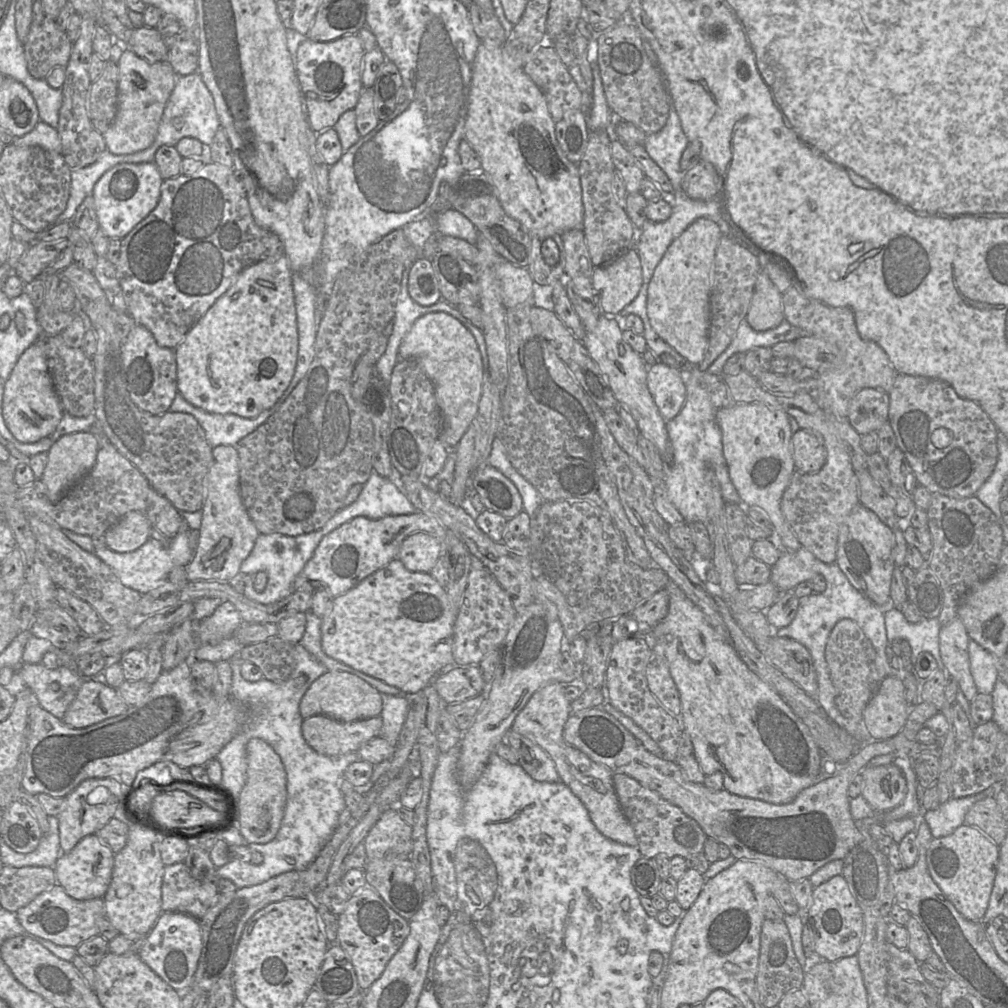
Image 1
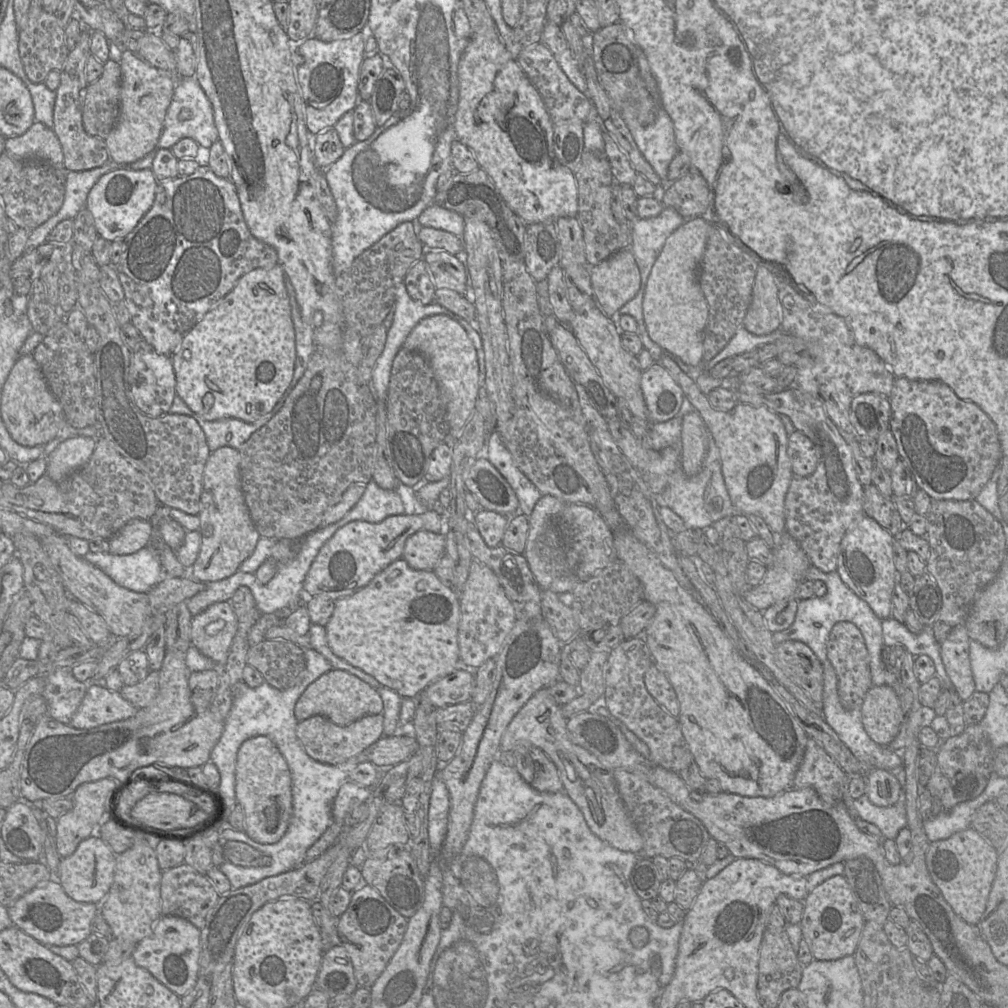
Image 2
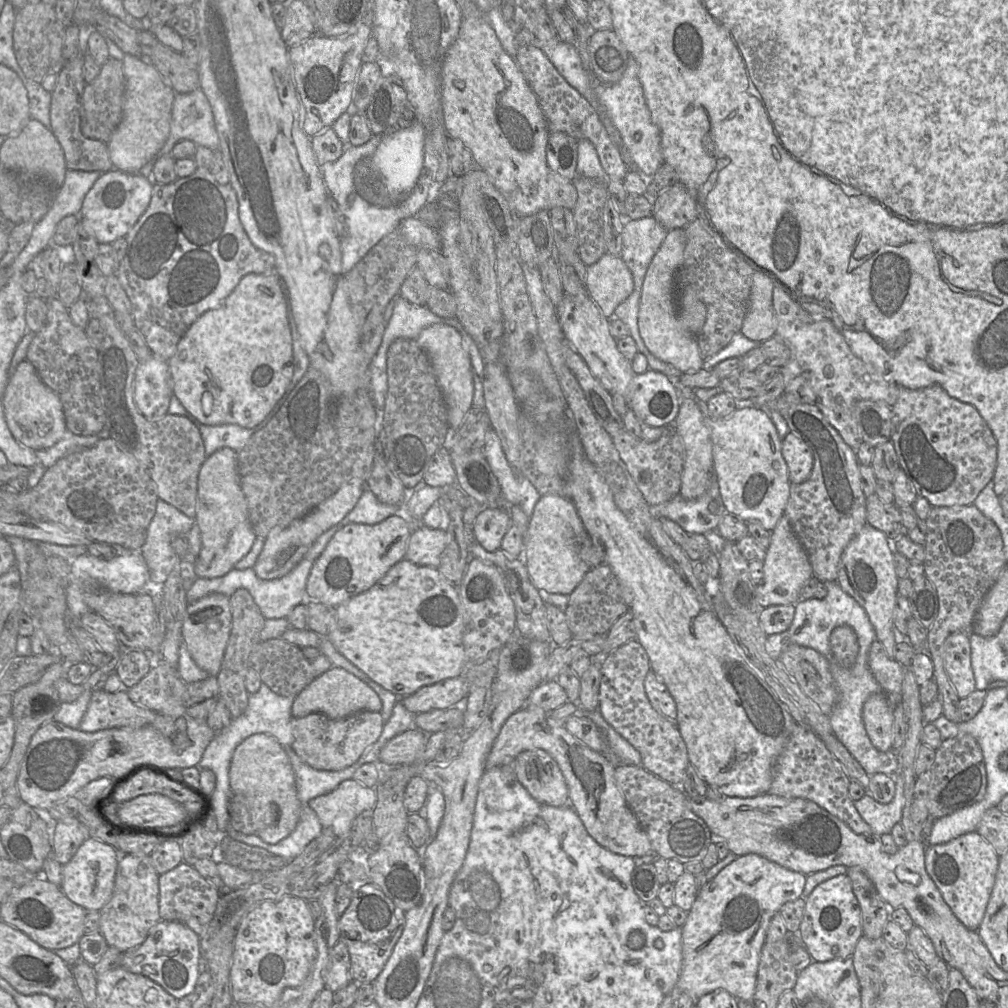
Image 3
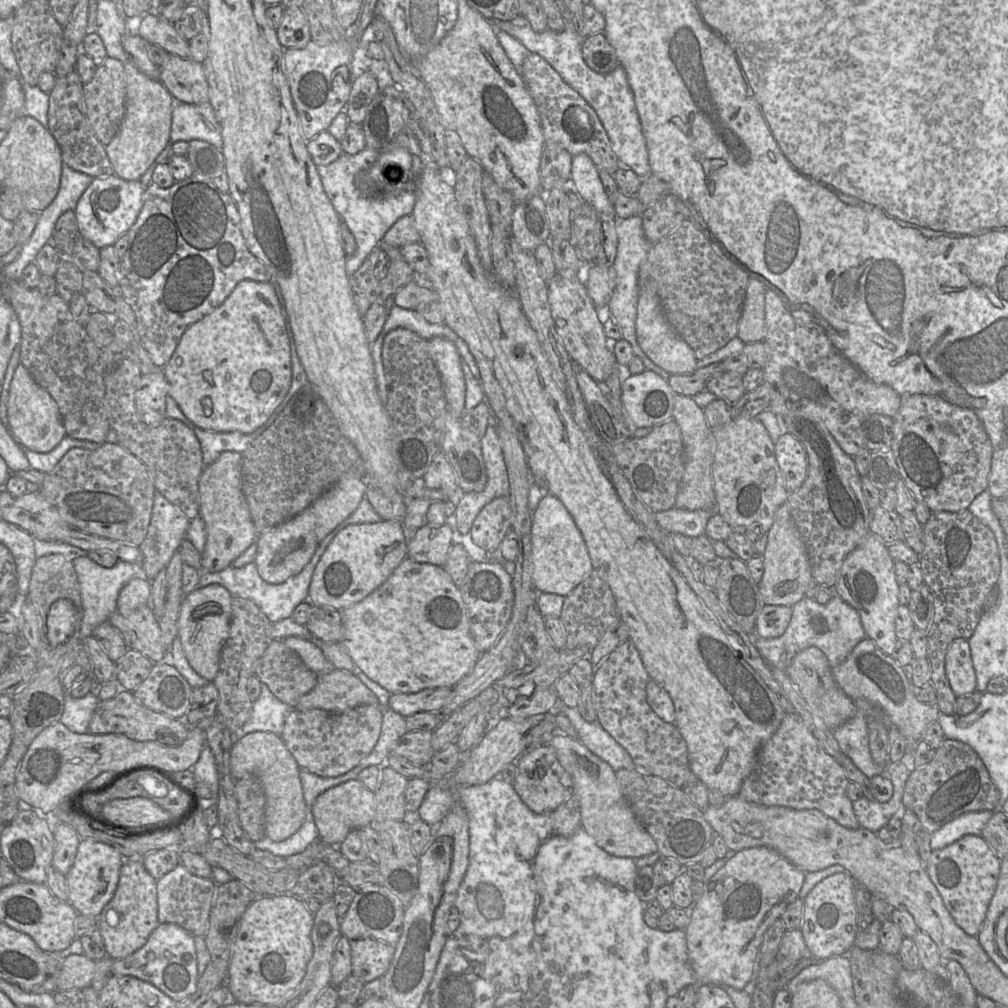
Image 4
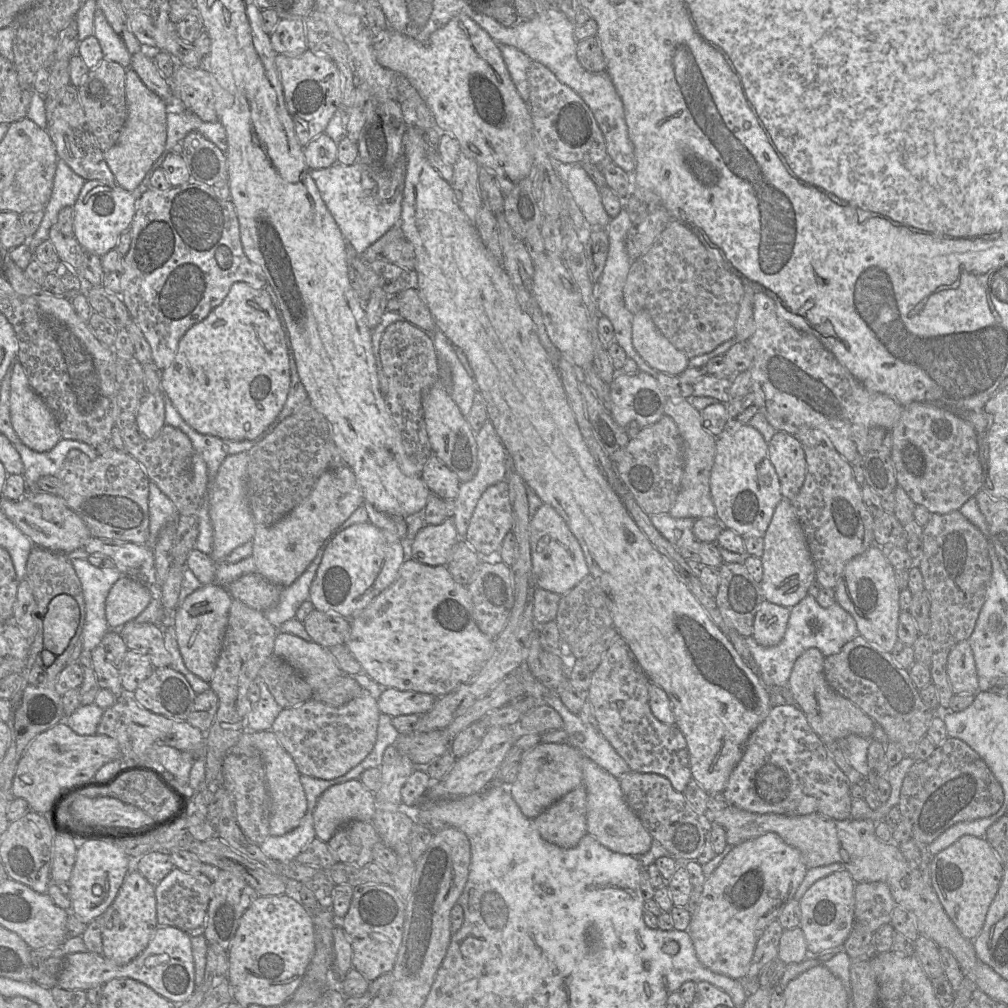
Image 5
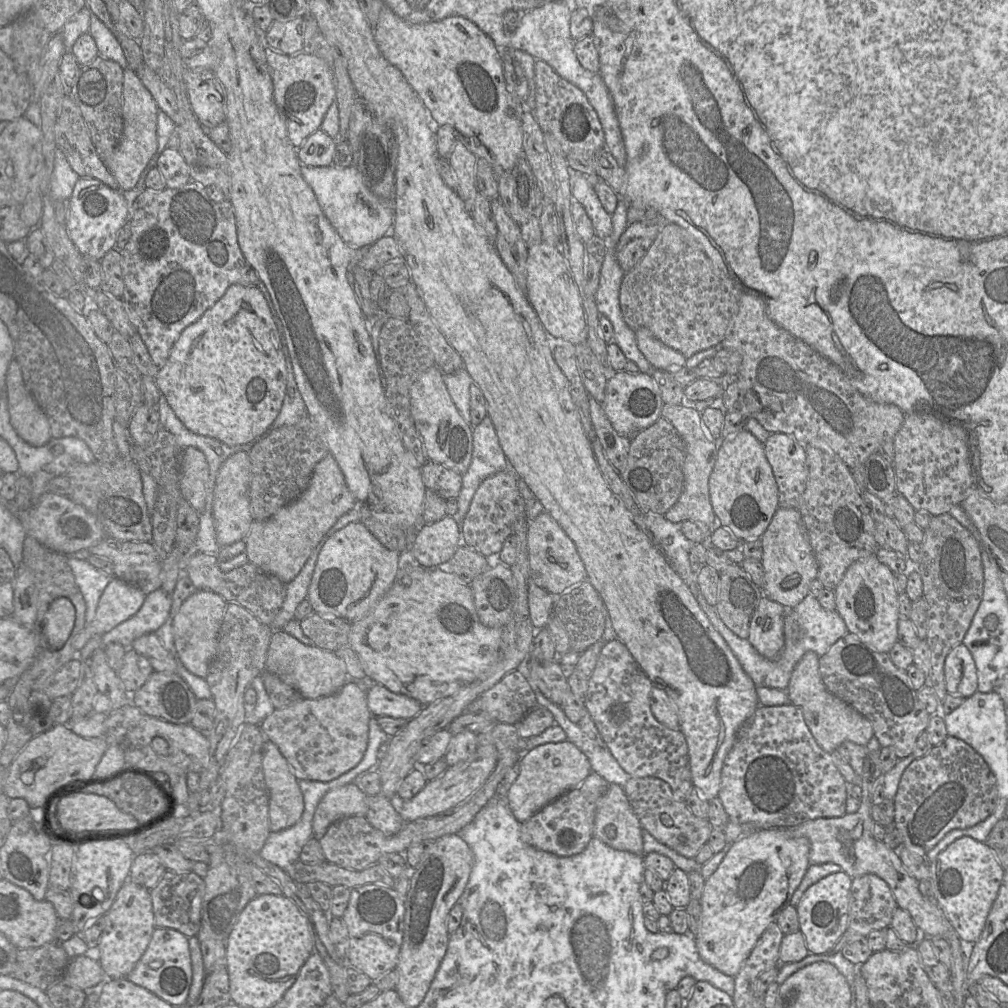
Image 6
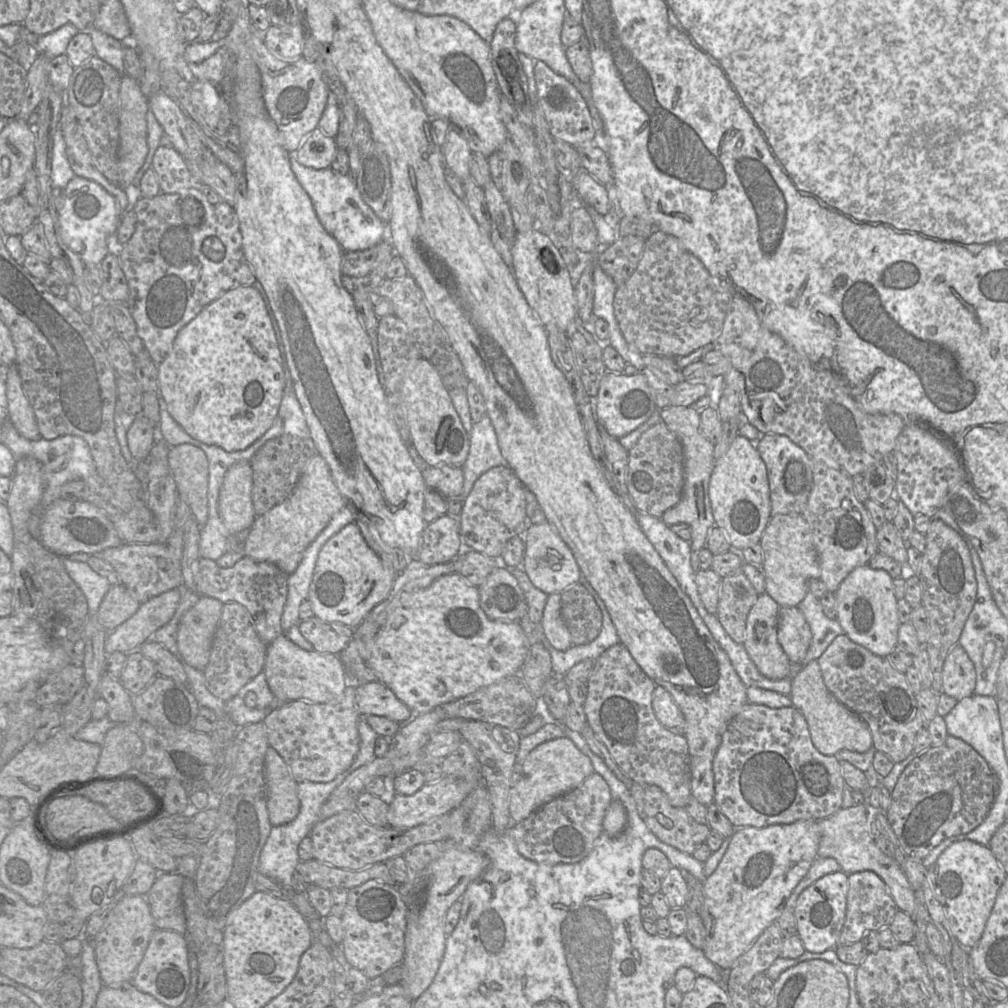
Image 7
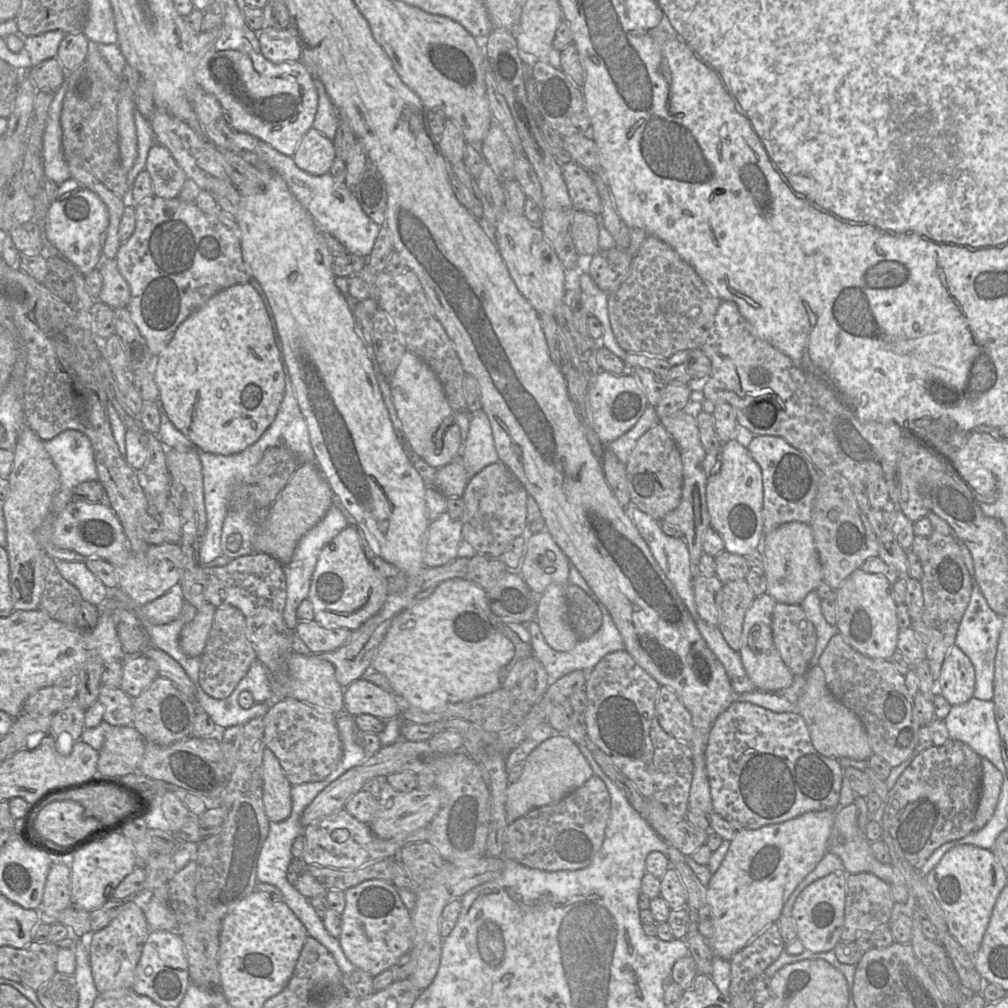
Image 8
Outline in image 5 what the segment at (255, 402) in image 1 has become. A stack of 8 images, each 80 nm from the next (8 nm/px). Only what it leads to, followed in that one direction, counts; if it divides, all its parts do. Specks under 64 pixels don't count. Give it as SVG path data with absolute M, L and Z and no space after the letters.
M235 282L223 302L182 337L172 363L161 370L161 389L183 420L196 431L222 439L243 441L260 435L278 416L291 384L284 333L269 294L245 282Z

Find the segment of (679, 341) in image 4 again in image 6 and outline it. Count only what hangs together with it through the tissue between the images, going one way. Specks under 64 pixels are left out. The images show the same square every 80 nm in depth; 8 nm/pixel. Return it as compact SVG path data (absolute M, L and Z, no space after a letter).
M638 328L635 338L638 349L654 369L671 372L685 366L687 358L657 339L649 329Z

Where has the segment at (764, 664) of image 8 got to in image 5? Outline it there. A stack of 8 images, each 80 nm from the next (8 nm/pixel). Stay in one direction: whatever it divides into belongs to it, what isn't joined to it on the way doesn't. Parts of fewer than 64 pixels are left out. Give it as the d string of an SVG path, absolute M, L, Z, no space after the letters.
M764 600L754 618L752 637L763 646L778 644L787 629L790 608Z

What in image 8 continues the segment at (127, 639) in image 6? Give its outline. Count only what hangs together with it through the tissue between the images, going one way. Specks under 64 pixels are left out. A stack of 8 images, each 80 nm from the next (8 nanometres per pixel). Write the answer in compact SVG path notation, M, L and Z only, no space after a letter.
M179 584L173 586L159 598L140 606L134 612L141 619L146 619L153 625L168 624L176 620L185 600Z

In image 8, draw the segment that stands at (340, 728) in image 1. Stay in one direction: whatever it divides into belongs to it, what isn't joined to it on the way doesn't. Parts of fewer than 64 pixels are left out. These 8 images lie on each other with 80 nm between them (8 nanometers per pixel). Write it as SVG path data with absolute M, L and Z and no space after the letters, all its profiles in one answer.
M293 698L274 699L263 716L264 743L277 757L291 785L325 779L343 756L336 715Z

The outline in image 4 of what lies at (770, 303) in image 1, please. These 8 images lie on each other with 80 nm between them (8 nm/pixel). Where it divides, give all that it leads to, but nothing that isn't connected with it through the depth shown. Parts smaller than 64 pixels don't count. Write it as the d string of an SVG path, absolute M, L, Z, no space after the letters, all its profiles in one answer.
M749 278L738 324L737 336L744 343L763 341L766 336L765 294L767 286L756 278Z

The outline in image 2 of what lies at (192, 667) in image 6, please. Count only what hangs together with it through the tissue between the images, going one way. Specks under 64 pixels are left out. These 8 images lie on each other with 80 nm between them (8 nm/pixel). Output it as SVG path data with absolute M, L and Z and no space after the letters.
M230 601L217 602L192 617L191 645L222 669L237 631Z

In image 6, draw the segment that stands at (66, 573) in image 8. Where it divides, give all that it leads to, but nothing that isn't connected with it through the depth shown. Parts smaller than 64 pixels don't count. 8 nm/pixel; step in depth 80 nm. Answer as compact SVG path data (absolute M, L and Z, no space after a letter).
M67 557L67 563L85 600L86 624L88 624L94 619L100 597L112 577L89 564L87 560Z

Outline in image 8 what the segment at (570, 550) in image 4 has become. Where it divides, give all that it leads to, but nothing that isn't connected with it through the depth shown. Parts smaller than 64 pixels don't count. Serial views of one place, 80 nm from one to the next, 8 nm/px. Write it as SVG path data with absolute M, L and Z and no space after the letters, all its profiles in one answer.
M547 531L530 534L526 539L521 576L536 594L552 583L568 583L570 561Z

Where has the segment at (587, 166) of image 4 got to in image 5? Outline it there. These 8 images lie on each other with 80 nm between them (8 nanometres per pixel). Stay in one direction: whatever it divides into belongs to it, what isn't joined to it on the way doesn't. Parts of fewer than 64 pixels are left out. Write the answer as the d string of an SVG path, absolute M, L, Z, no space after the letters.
M573 165L568 189L591 228L607 228L611 218L605 211L600 190L580 165Z

